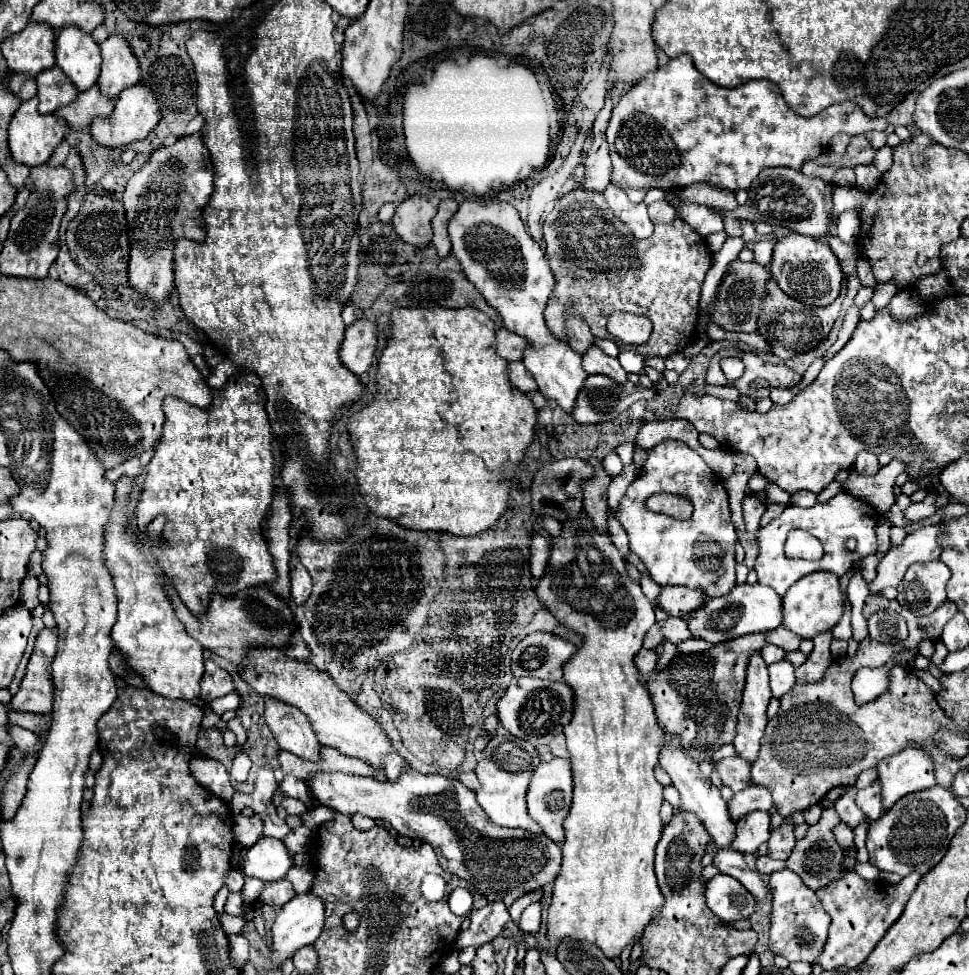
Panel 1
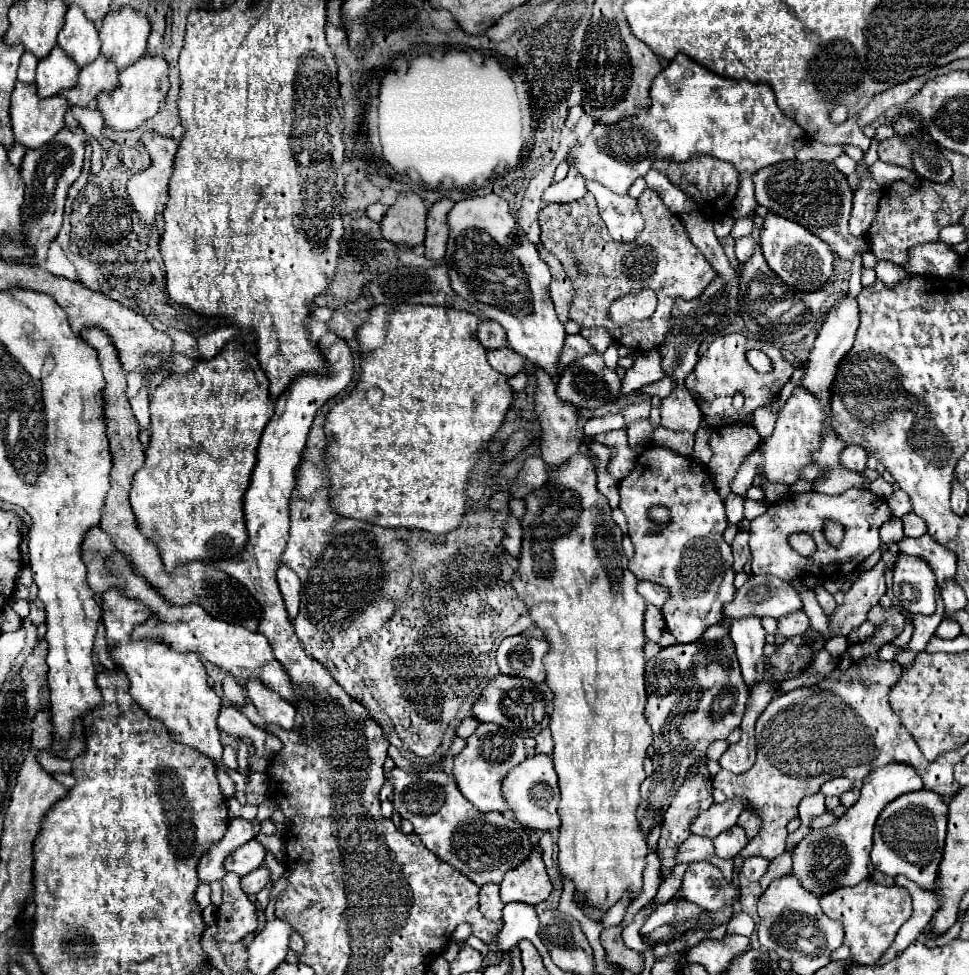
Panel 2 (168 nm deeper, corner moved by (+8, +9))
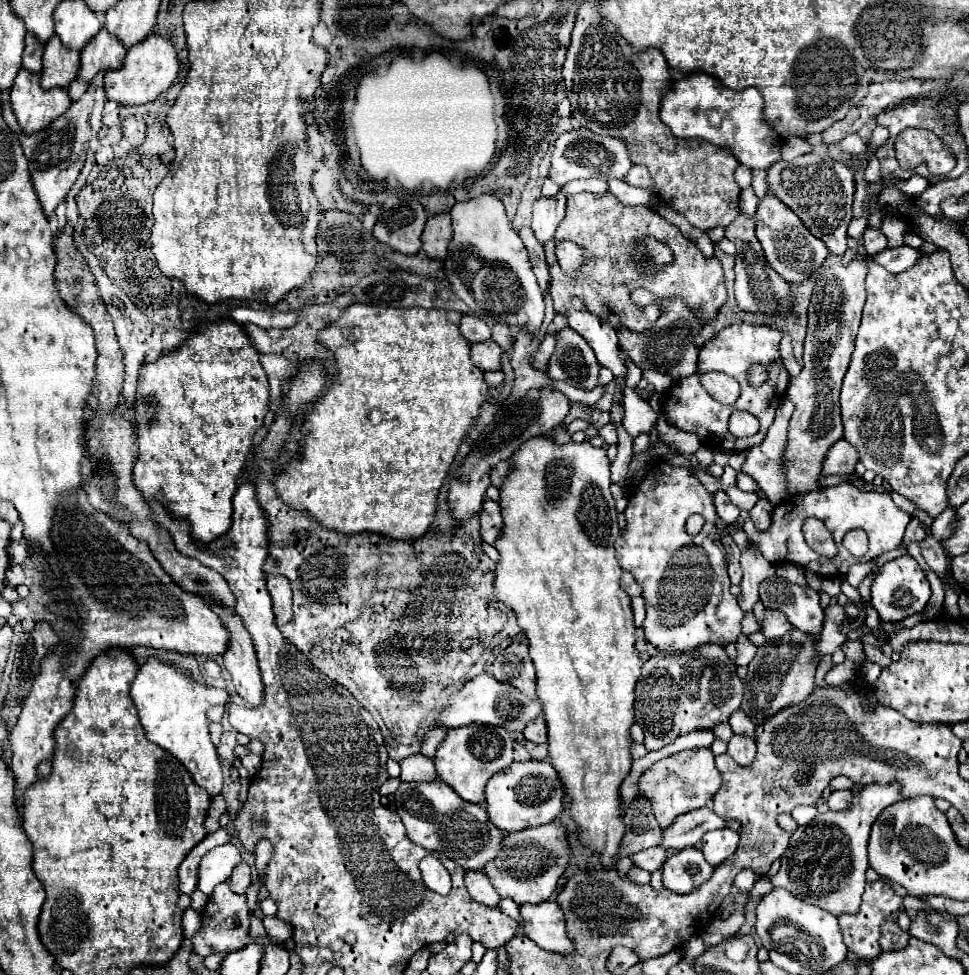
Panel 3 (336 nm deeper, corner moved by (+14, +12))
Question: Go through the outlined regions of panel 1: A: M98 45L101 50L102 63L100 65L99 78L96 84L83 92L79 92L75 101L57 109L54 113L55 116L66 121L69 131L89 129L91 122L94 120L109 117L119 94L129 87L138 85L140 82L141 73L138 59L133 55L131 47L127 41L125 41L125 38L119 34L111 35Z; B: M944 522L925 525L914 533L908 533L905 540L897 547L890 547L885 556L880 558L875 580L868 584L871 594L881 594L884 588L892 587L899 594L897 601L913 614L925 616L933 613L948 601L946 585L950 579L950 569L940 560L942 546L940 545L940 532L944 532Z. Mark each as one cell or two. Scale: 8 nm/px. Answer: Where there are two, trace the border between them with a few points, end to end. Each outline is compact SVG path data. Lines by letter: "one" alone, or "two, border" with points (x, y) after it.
A: two, border (97, 84), (98, 90), (104, 96), (115, 99)
B: two, border (939, 559), (913, 563), (905, 571), (895, 589)

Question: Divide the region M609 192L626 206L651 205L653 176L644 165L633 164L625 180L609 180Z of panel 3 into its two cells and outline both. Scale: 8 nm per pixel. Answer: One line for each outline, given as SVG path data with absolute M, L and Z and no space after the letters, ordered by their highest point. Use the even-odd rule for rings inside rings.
M633 164L625 181L633 187L654 191L653 176L644 165Z
M609 180L609 192L618 199L621 204L626 206L651 205L651 195L654 197L654 191L633 187L625 180Z

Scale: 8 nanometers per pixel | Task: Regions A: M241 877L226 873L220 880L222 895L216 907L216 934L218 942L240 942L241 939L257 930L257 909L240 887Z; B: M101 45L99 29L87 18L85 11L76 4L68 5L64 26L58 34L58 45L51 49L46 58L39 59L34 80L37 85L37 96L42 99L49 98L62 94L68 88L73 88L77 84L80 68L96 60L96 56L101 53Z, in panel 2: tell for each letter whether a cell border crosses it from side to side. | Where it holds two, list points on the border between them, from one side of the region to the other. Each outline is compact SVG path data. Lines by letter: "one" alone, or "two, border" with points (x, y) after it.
A: one
B: two, border (57, 45), (69, 56), (80, 67)

